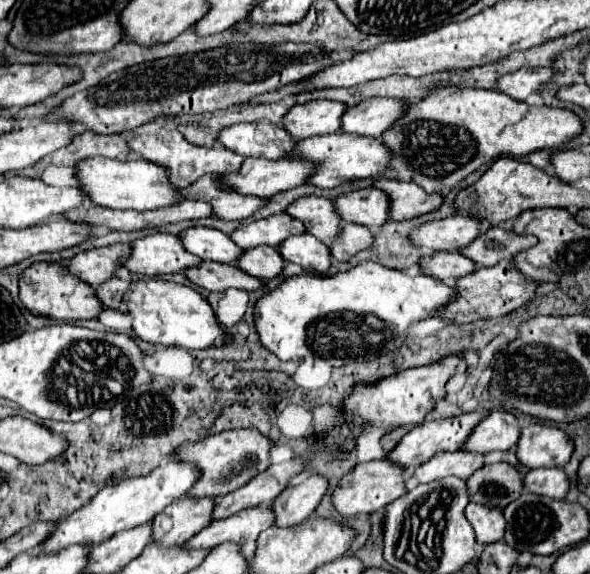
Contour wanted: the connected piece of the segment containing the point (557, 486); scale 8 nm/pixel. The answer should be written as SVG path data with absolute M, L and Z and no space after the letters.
M539 468L525 474L523 488L539 496L565 498L569 490L569 480L561 468Z

